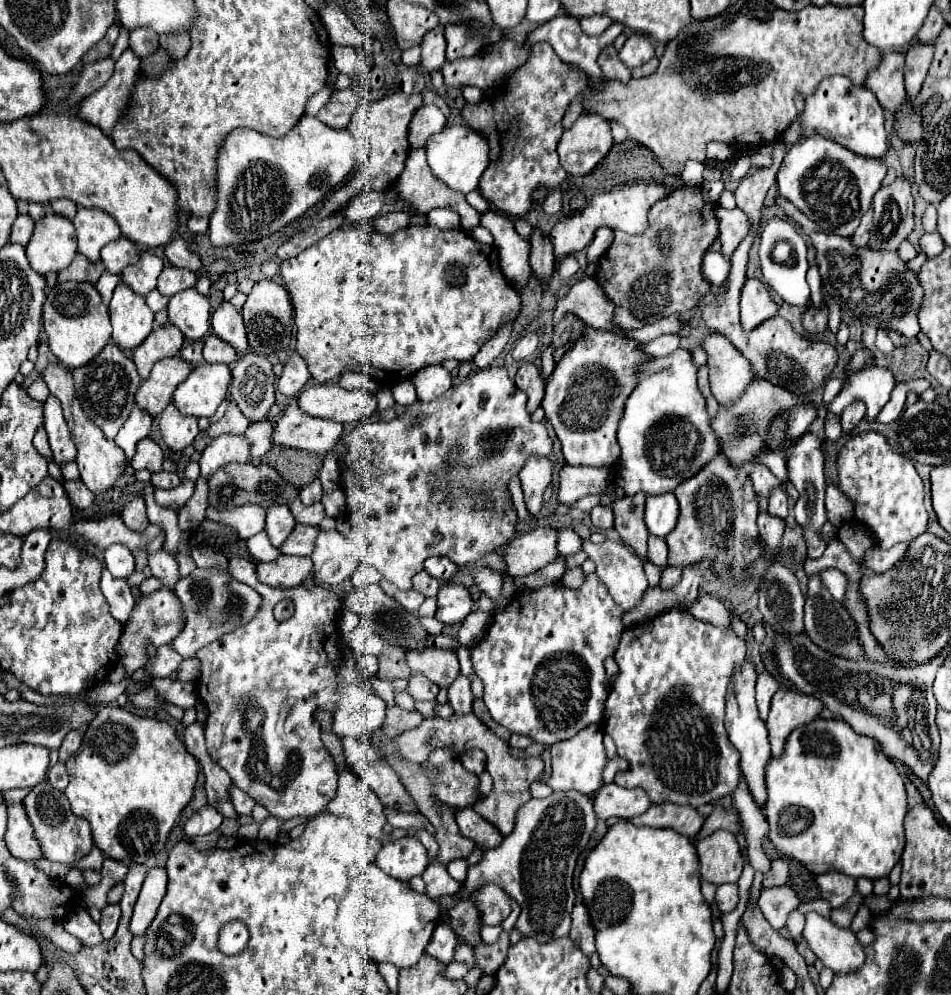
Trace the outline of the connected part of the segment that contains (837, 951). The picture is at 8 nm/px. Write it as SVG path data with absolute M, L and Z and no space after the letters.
M817 913L805 915L803 939L817 955L817 959L833 973L851 971L863 965L863 947L851 929L833 925Z

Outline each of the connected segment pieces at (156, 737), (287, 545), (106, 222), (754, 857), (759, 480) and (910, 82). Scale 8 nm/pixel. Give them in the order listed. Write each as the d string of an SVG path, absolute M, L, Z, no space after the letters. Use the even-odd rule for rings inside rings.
M109 705L89 723L81 749L67 761L71 781L65 789L65 797L71 803L71 811L91 823L93 841L107 857L127 865L145 863L149 857L165 849L171 829L177 825L181 811L193 797L197 771L197 759L187 753L175 727L167 721L139 717L127 709Z
M297 523L293 533L287 537L287 541L279 547L279 551L283 555L297 555L297 557L305 557L305 555L311 555L313 551L313 543L319 535L319 527L313 527L313 525L301 525Z
M79 209L77 217L73 221L77 229L77 241L79 241L79 253L83 253L91 263L101 261L101 249L107 243L113 243L121 237L121 231L117 223L103 215L99 209Z
M743 777L739 781L739 787L733 793L733 809L739 815L741 831L743 831L745 839L747 839L747 855L749 855L751 867L755 871L759 871L761 875L769 875L771 861L765 857L763 847L761 847L769 827L767 827L767 821L765 821L765 815L763 815L761 807L751 797Z
M753 465L749 477L751 477L751 483L759 497L769 499L773 489L777 489L777 485L779 485L779 481L773 477L773 473L767 469L767 465Z
M915 43L905 53L905 89L911 99L917 97L931 61L933 61L931 43Z

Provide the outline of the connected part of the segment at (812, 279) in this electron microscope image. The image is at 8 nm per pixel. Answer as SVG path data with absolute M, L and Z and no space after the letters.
M809 245L807 247L807 257L809 257L810 267L807 272L807 283L809 283L809 287L811 289L811 297L810 301L813 301L815 305L817 303L821 303L823 301L823 295L821 295L821 275L819 273L818 265L815 265L815 249L813 249L813 245Z

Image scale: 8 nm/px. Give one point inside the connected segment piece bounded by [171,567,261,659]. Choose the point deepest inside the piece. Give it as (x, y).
(214, 604)

